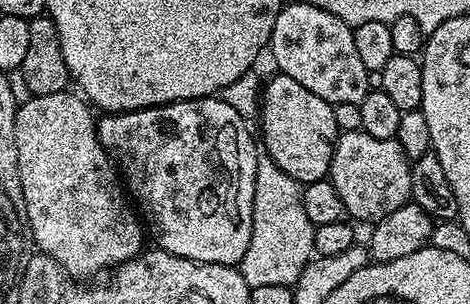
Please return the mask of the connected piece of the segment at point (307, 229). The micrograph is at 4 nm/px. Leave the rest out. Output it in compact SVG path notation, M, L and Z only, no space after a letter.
M262 153L258 156L256 165L256 193L252 201L252 241L248 241L248 253L244 253L240 270L244 281L248 286L256 285L284 285L291 286L304 273L304 269L315 258L314 253L314 228L312 221L308 221L308 215L304 213L304 201L302 200L303 184L298 183L272 157Z

